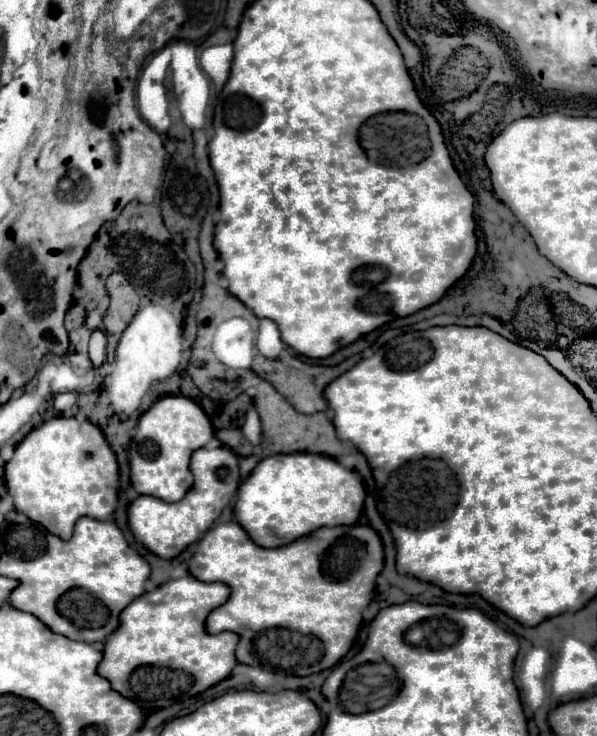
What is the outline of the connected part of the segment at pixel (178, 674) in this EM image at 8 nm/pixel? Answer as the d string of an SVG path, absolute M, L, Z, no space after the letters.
M191 576L171 580L157 586L151 592L143 592L141 596L137 596L137 600L125 606L125 612L121 612L121 628L117 628L117 632L113 632L113 636L109 636L109 640L103 642L103 658L97 666L97 674L105 678L115 692L133 700L145 712L153 712L157 708L171 706L173 702L187 700L211 688L213 684L225 680L237 666L235 646L239 638L233 632L207 634L205 620L209 612L221 606L227 598L229 588L225 584L207 584Z

